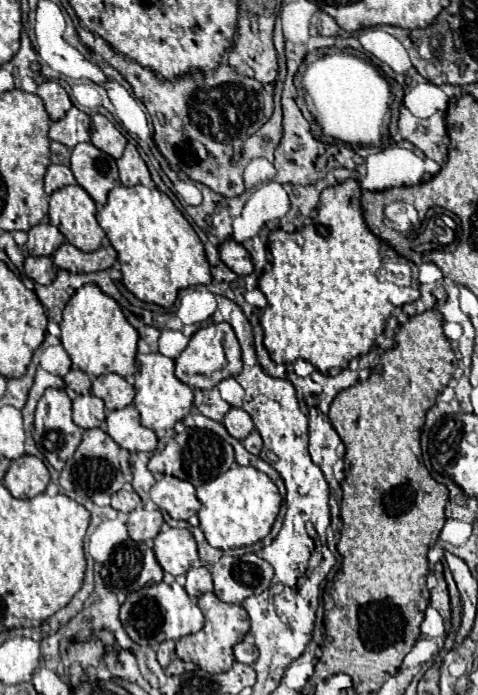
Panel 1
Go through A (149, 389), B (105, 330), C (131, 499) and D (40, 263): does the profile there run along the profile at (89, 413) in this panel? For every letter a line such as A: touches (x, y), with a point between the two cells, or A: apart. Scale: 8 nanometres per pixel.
A: apart
B: apart
C: apart
D: apart

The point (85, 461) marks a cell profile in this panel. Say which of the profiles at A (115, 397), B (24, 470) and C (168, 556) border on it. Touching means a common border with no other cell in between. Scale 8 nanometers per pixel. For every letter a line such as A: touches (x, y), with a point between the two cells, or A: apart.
A: apart
B: apart
C: apart

